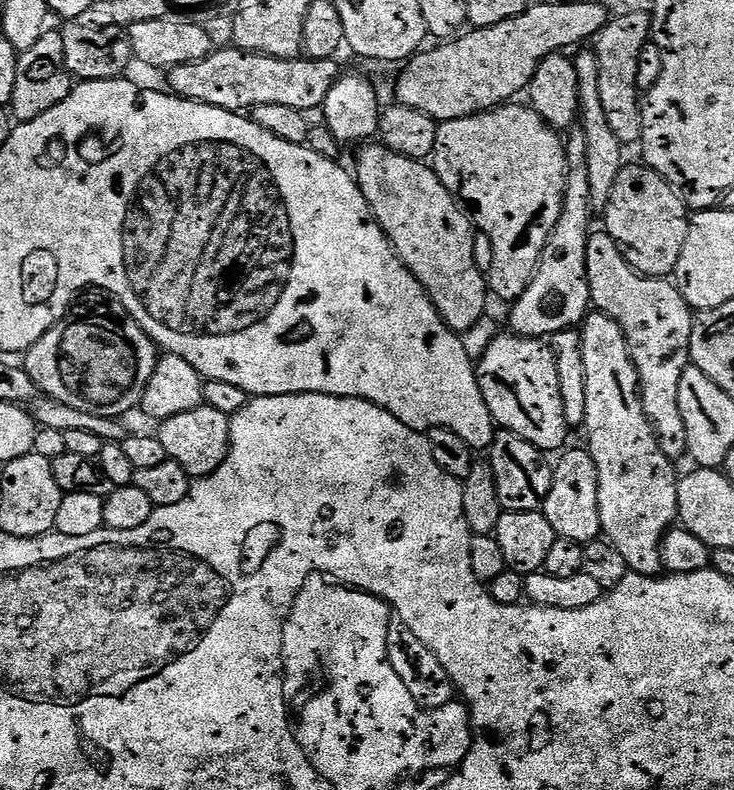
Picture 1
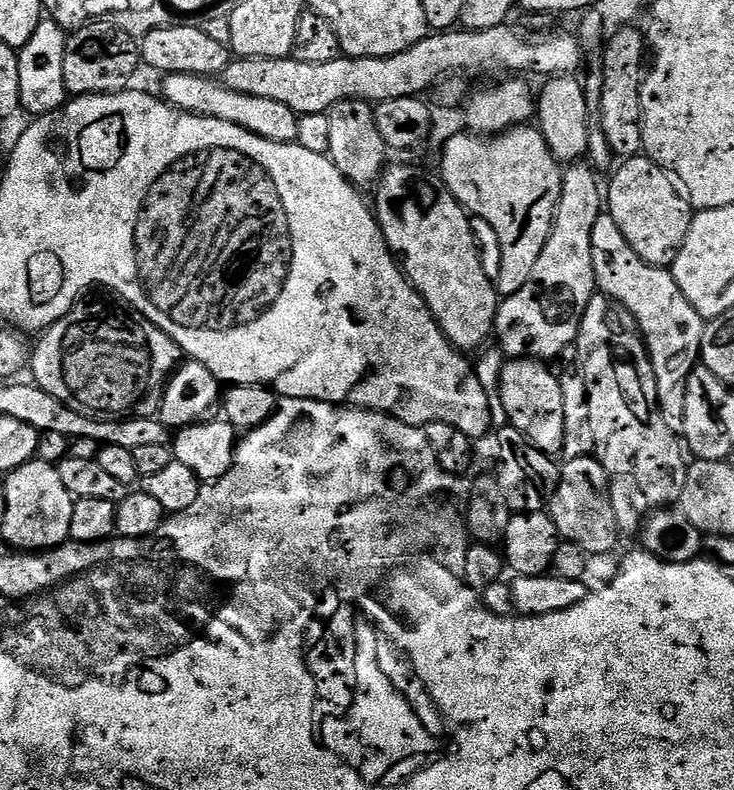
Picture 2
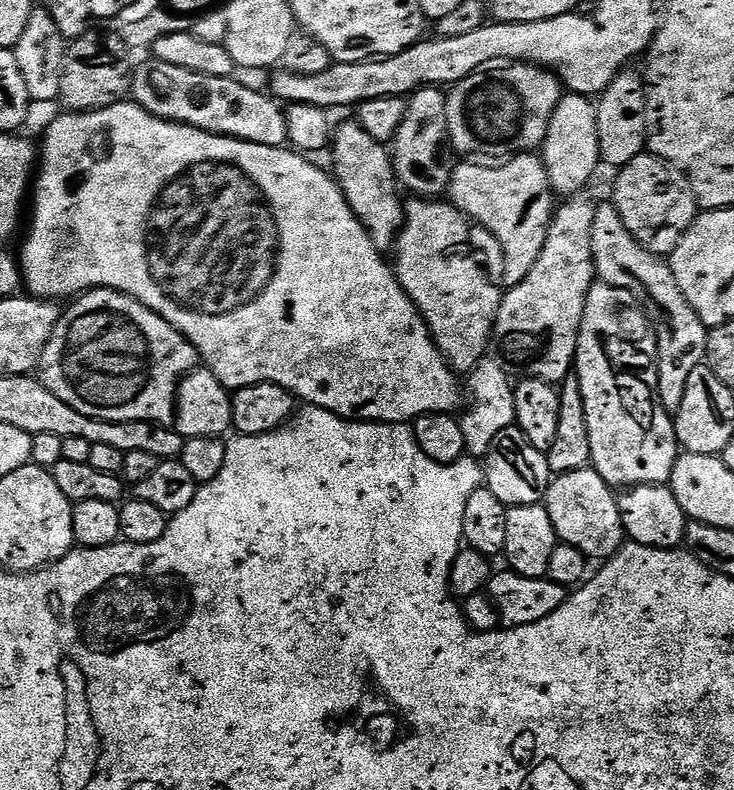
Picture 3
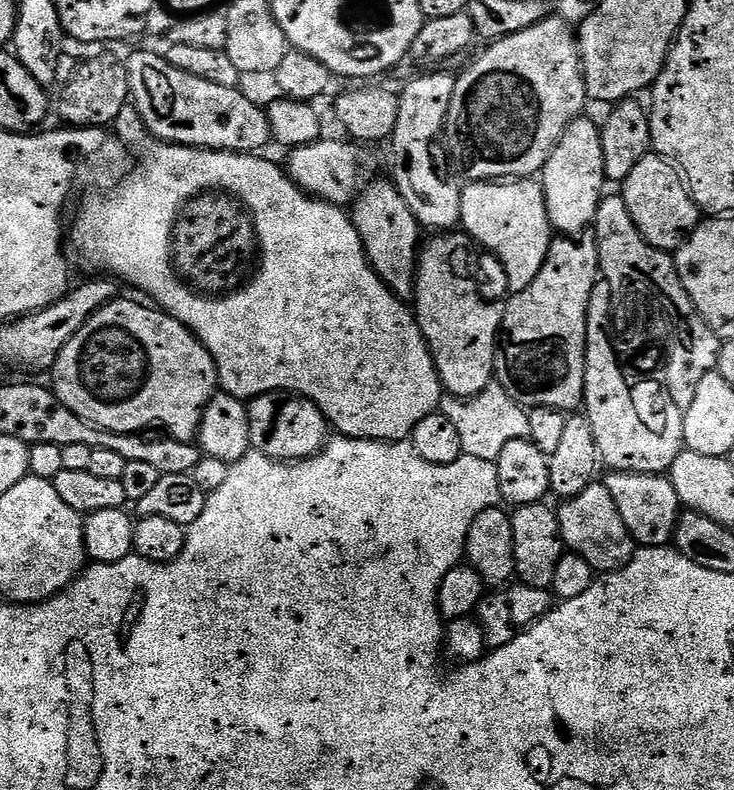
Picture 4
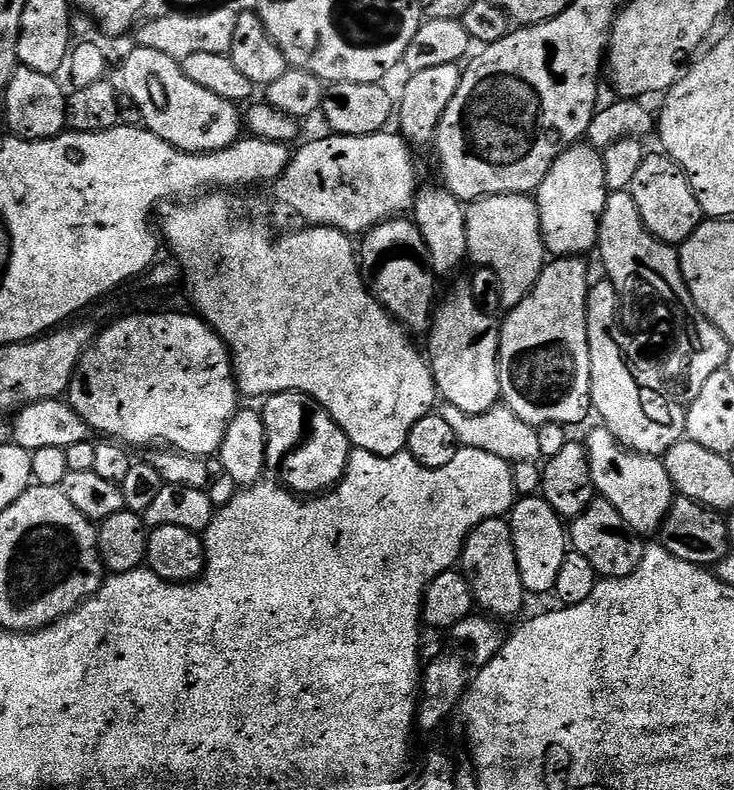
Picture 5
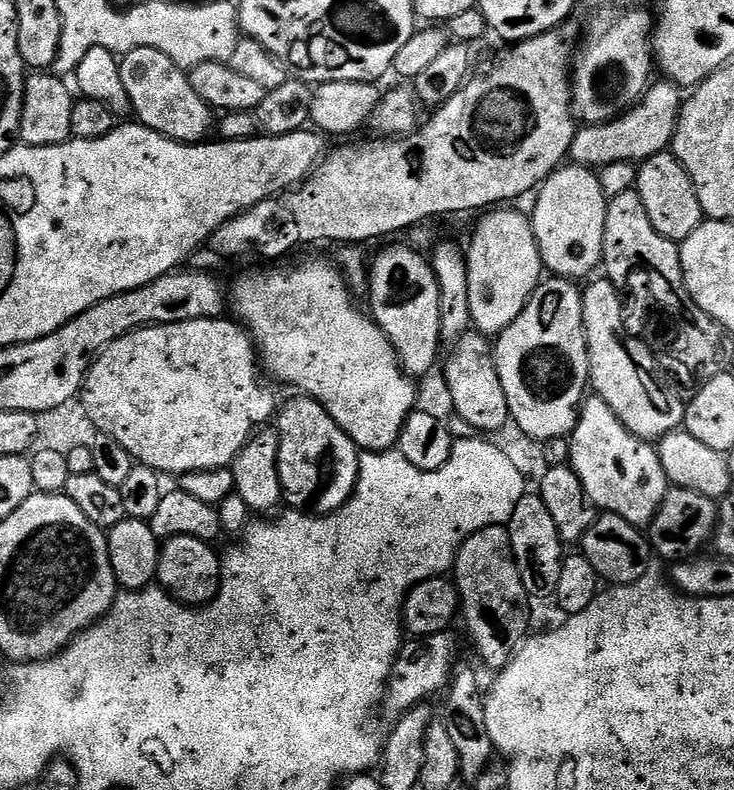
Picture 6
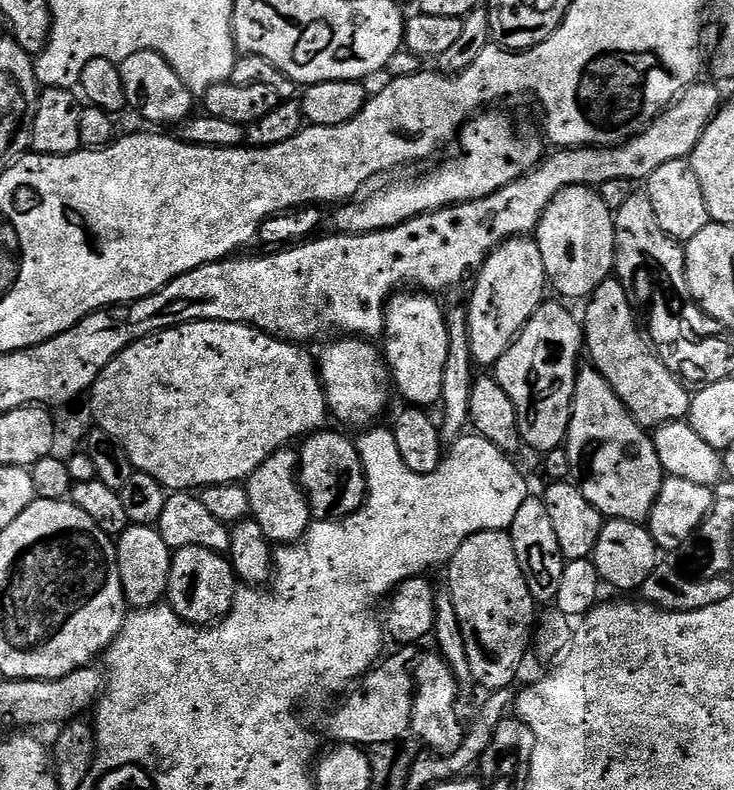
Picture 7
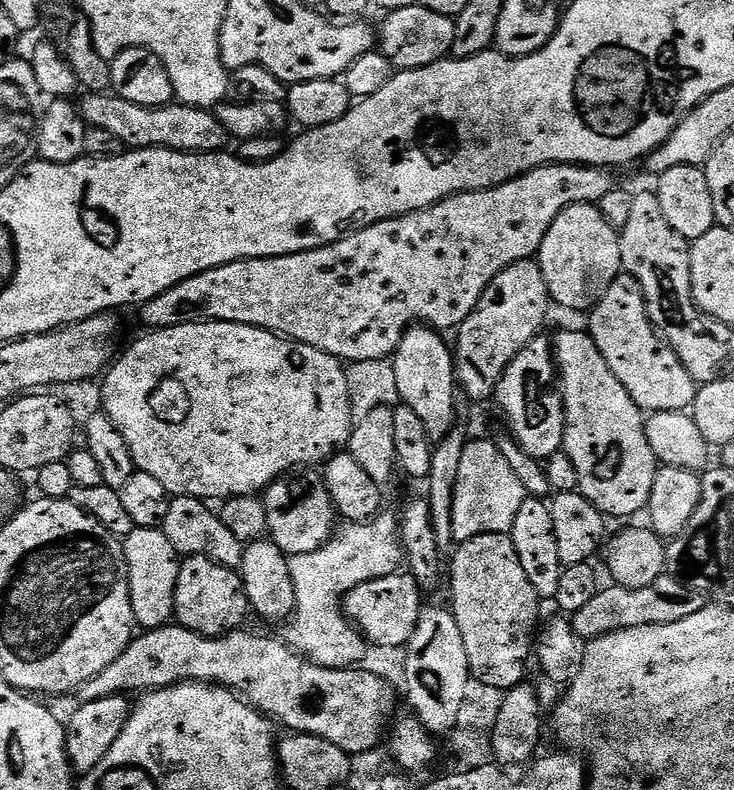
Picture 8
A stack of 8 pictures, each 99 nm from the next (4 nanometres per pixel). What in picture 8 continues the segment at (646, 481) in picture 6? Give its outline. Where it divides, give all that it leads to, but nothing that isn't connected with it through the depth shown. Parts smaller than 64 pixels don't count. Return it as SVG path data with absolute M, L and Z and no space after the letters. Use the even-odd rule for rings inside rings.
M584 331L584 332L560 332L560 333L558 333L556 336L556 340L554 339L554 360L555 360L555 363L558 365L558 372L559 372L559 368L560 368L560 384L558 383L558 391L559 391L559 393L564 401L564 442L563 442L562 448L563 448L563 451L567 452L567 454L570 458L570 462L572 462L574 464L574 470L577 471L577 478L579 480L579 487L578 487L579 491L583 492L585 498L587 498L587 500L590 503L592 503L593 506L595 506L595 508L597 508L597 510L599 512L605 513L609 517L612 517L612 516L632 516L635 514L635 512L642 511L643 508L645 511L645 509L647 509L649 507L649 504L650 504L650 501L652 498L652 490L653 490L653 488L656 487L656 478L658 475L658 461L657 461L656 455L654 454L654 450L652 449L652 447L650 446L650 442L648 441L648 435L646 434L646 430L644 429L644 426L646 423L645 413L642 411L642 409L640 407L638 407L638 405L635 402L632 401L631 394L629 394L627 389L624 388L620 379L618 379L618 377L614 373L612 373L612 370L611 370L610 366L608 365L606 358L600 353L600 350L599 350L598 346L596 345L594 338L587 331Z

